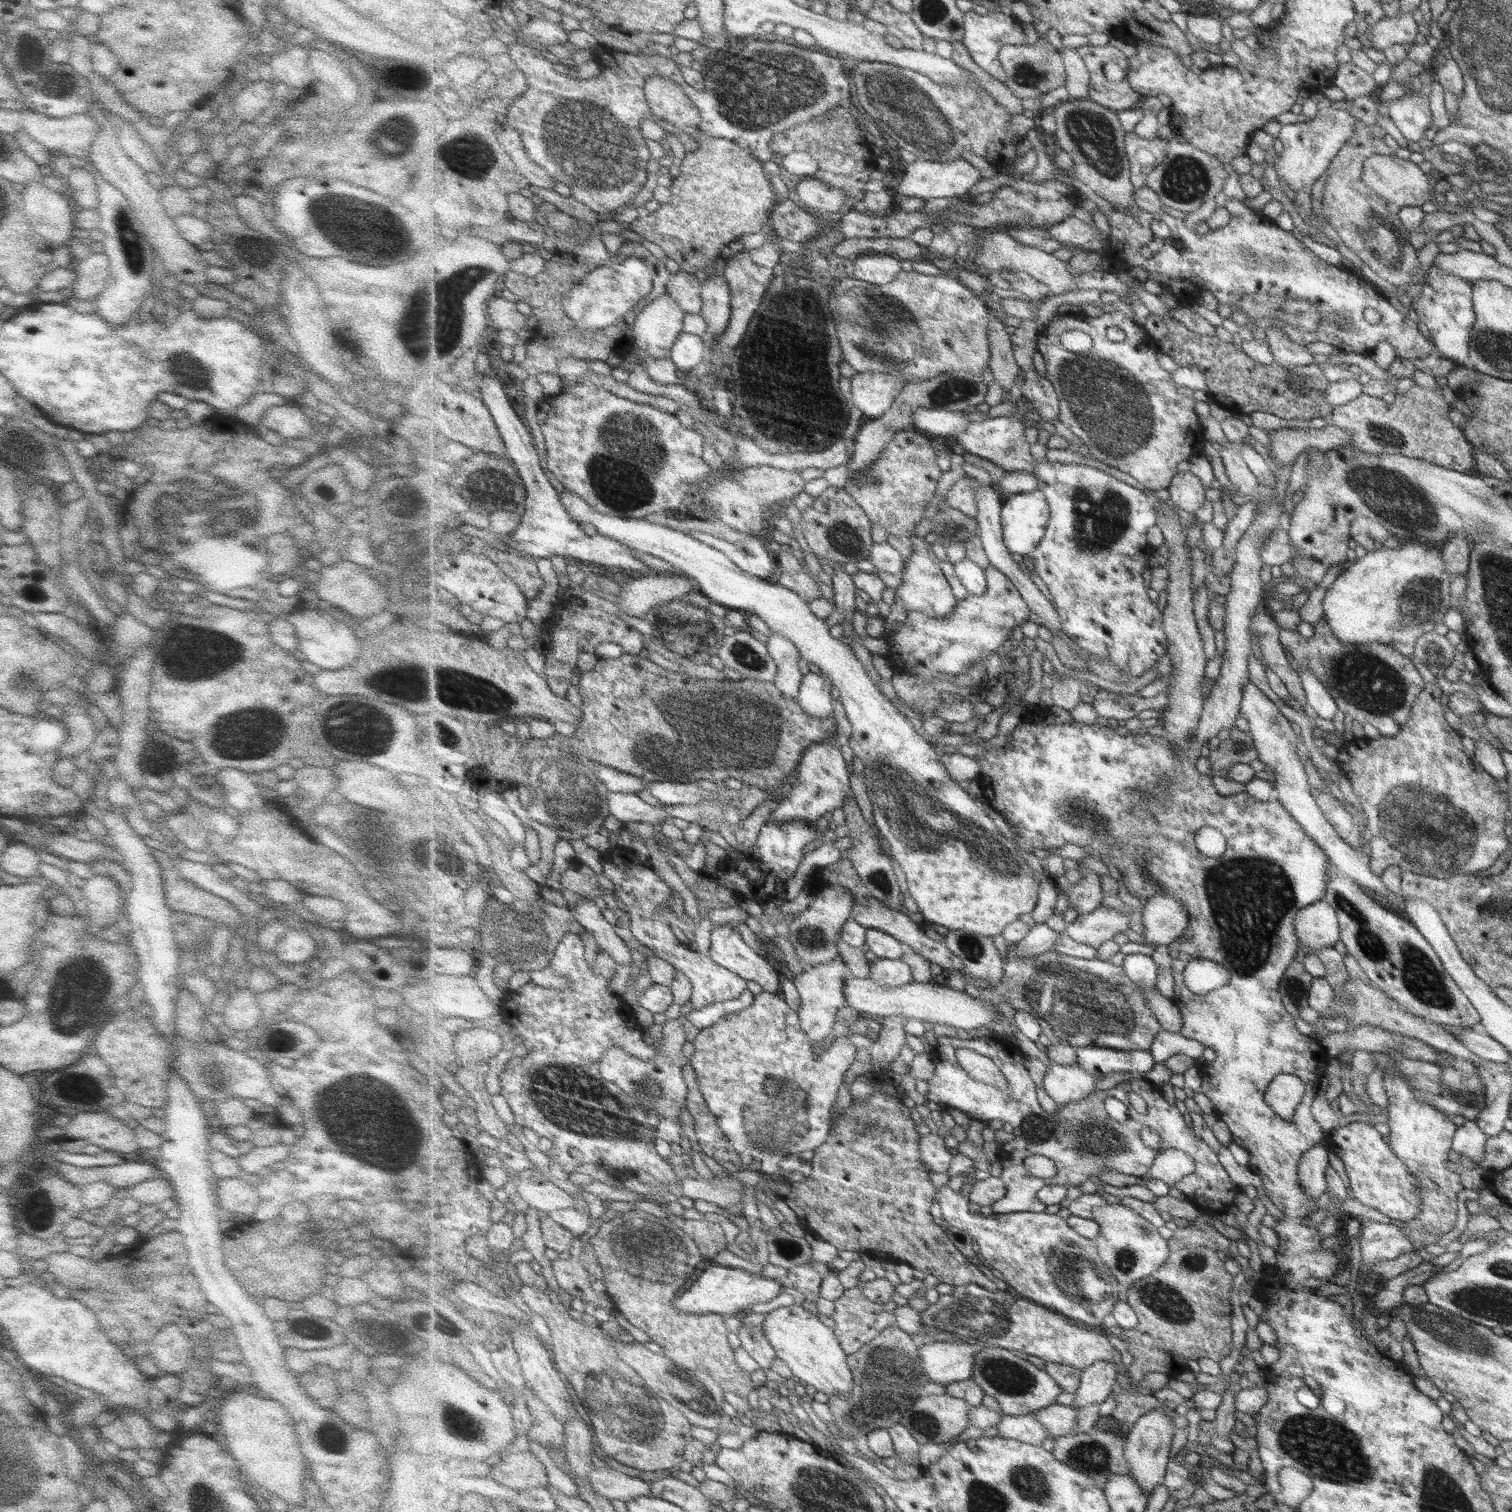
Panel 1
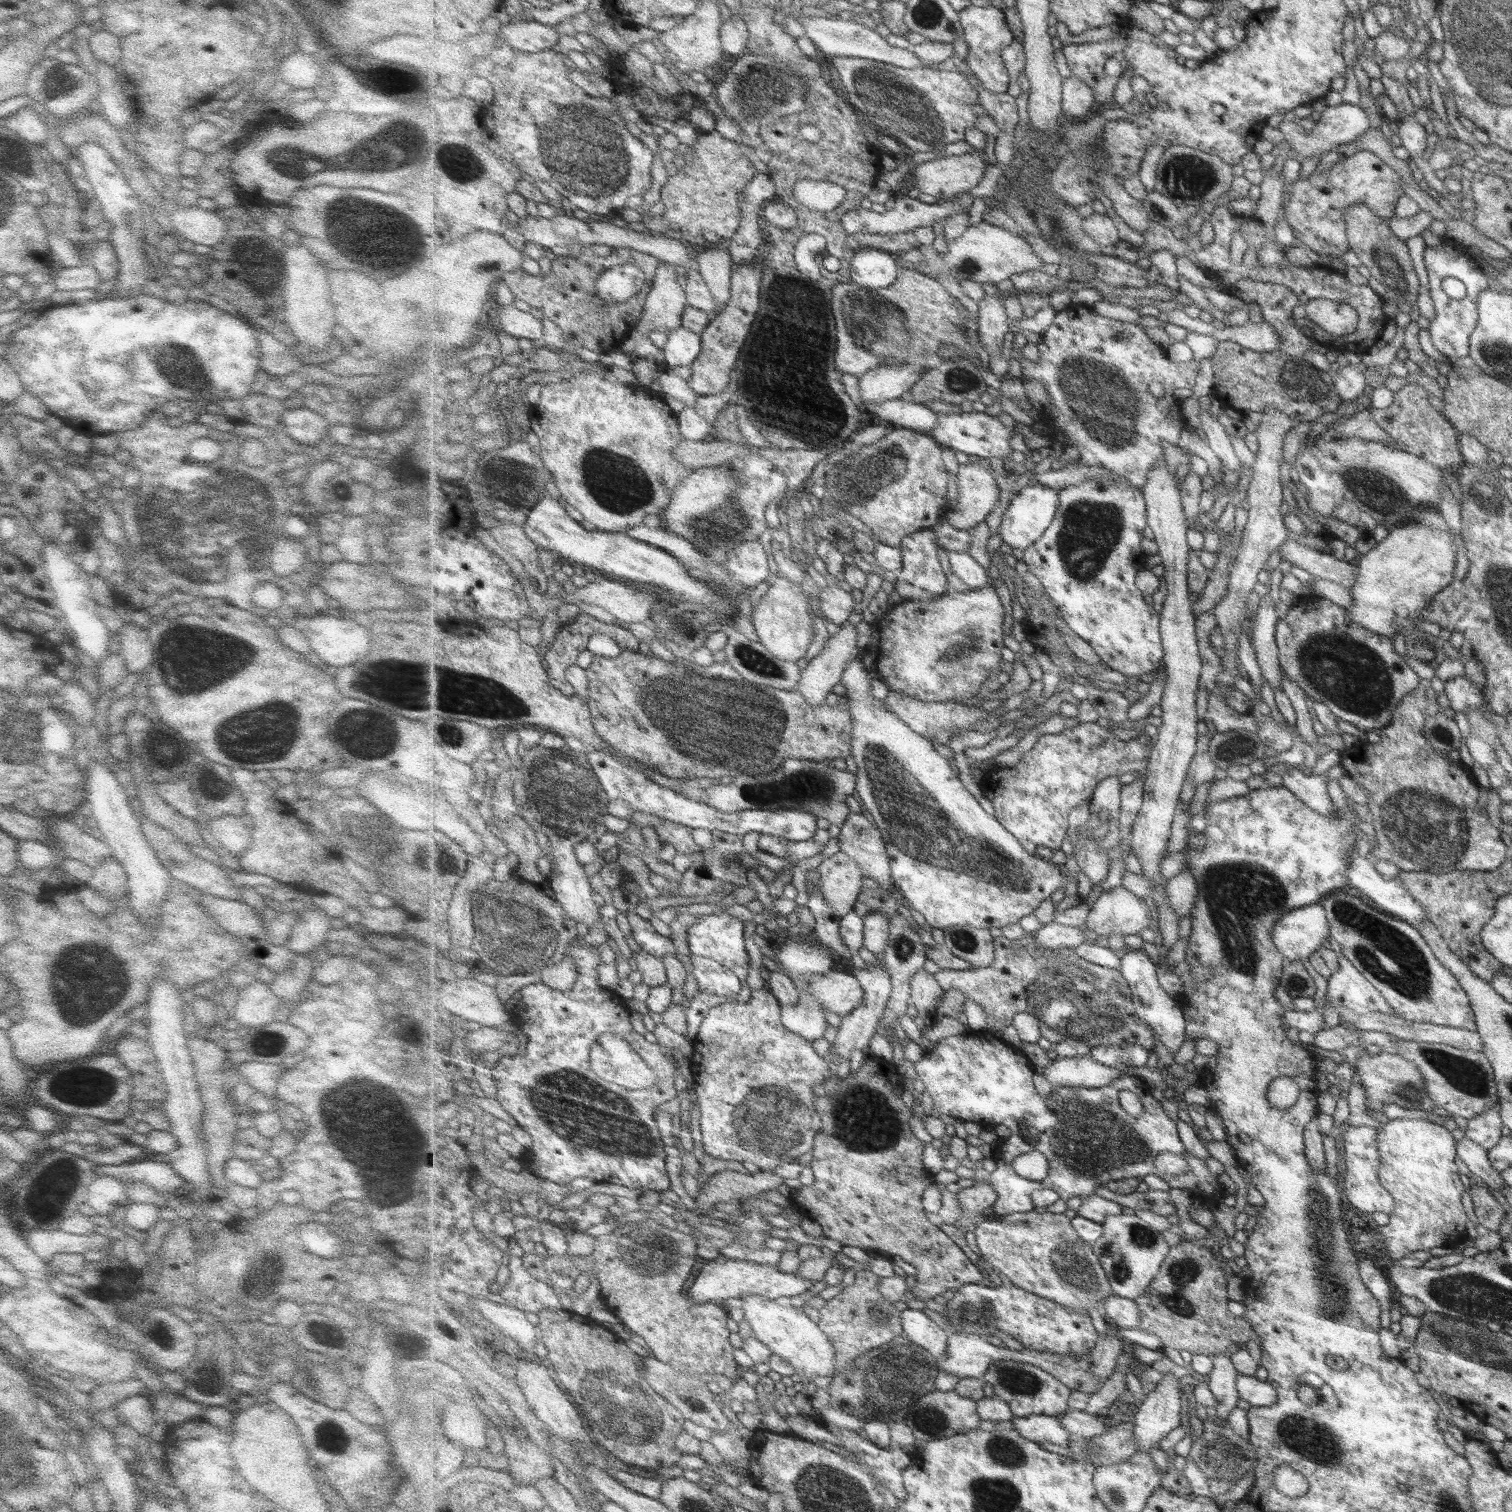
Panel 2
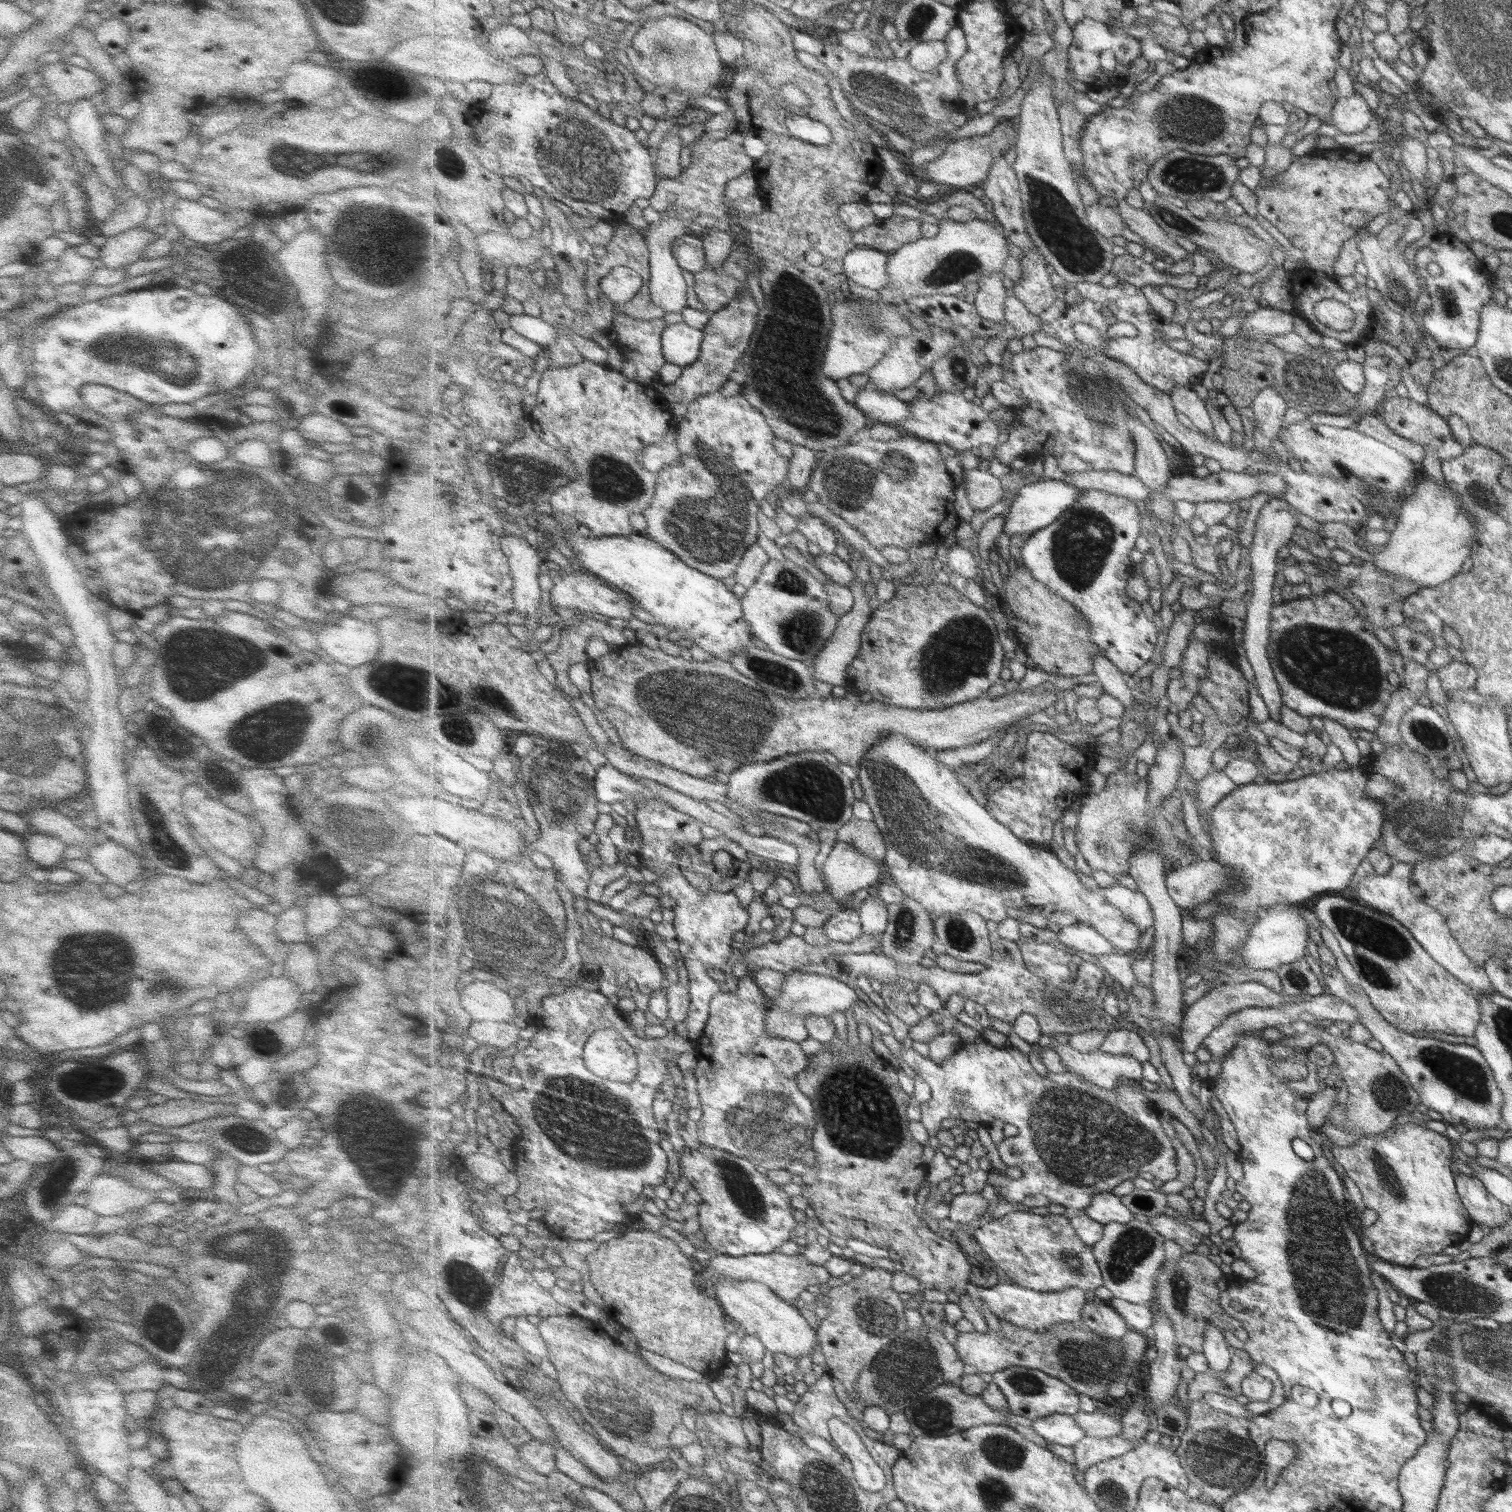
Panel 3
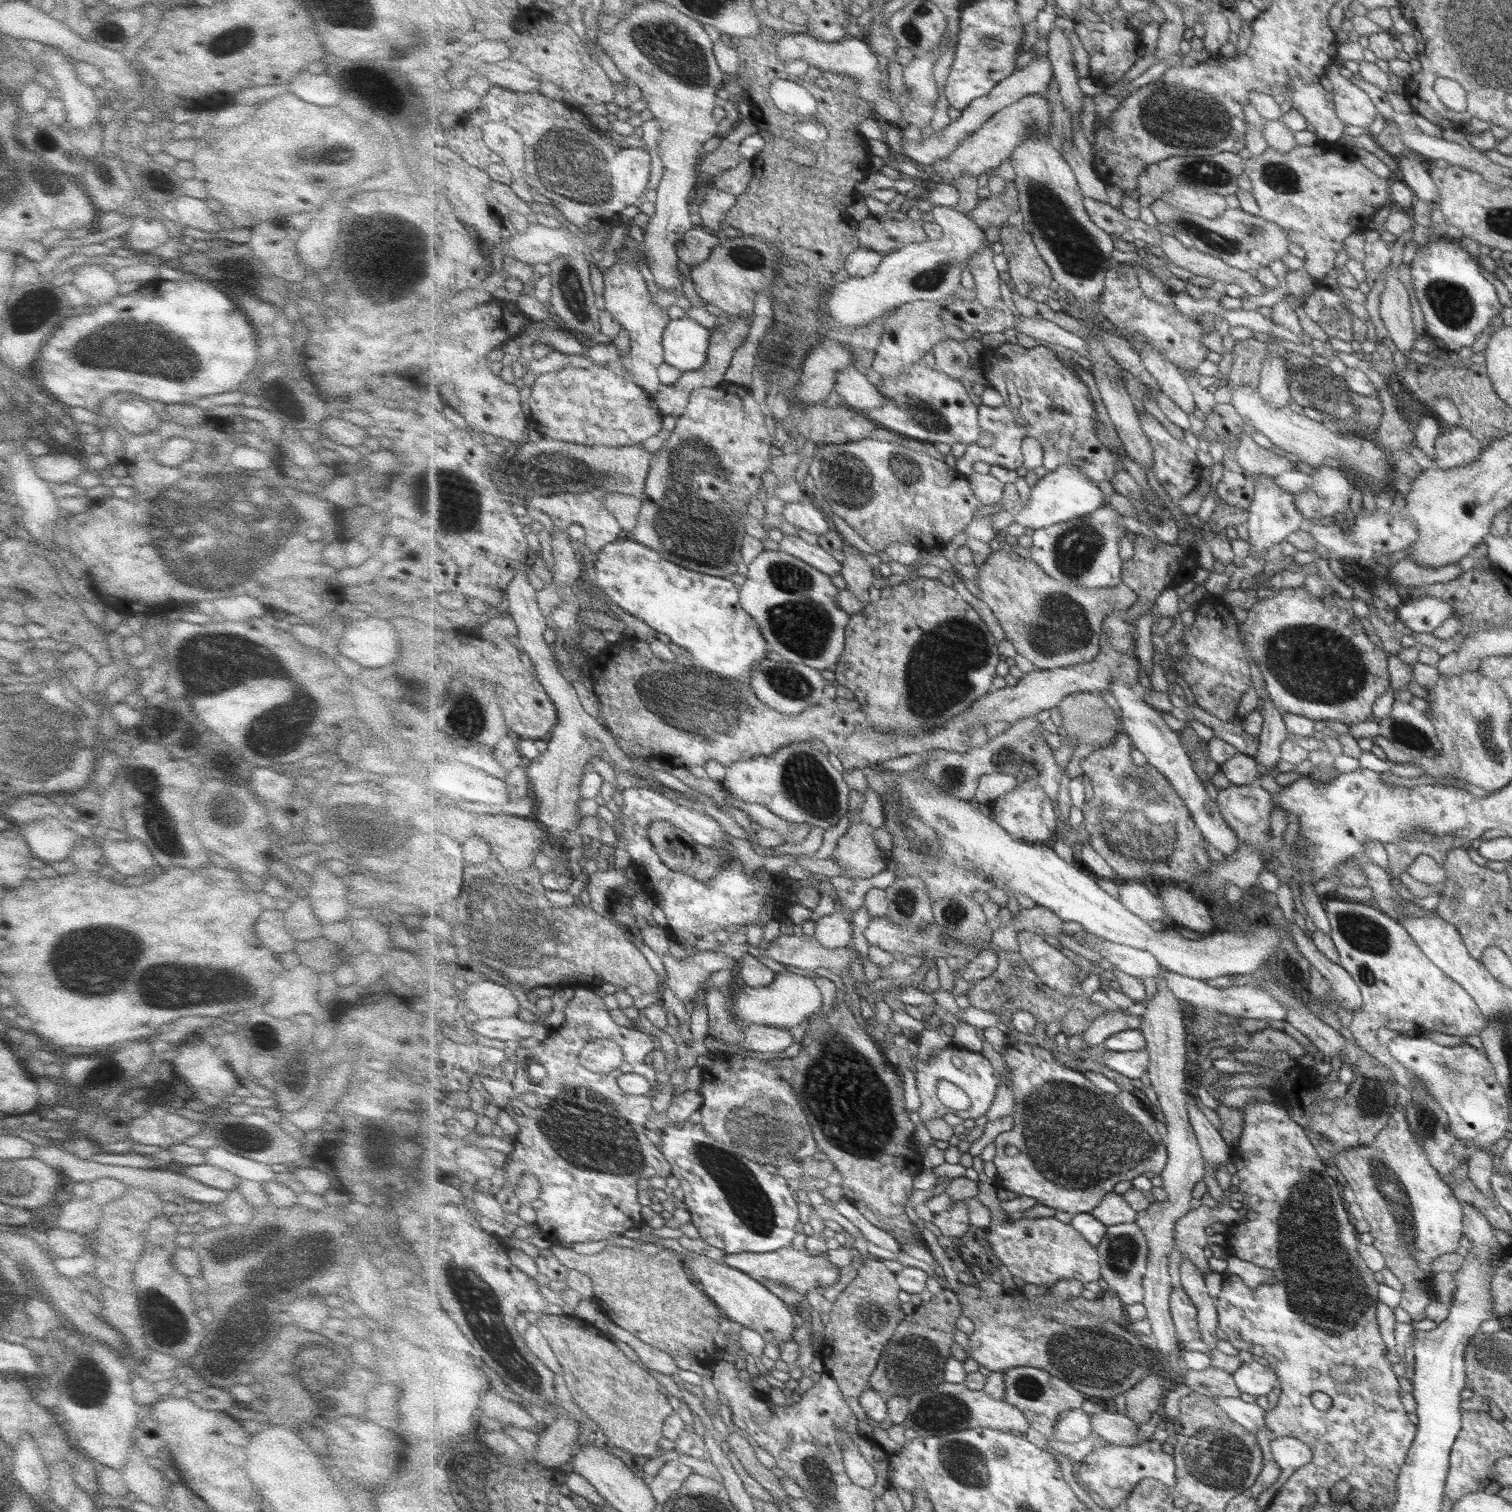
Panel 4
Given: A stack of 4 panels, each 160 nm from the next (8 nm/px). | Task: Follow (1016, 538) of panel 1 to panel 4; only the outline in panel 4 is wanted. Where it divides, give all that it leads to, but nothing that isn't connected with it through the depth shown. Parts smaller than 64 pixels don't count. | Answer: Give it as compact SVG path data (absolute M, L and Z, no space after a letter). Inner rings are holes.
M1076 464L1063 465L1058 470L1048 472L1043 478L1032 487L1029 500L1025 504L1019 504L1016 513L1016 522L1025 529L1033 531L1056 525L1075 517L1081 518L1107 505L1103 490L1098 487L1091 478L1081 471Z

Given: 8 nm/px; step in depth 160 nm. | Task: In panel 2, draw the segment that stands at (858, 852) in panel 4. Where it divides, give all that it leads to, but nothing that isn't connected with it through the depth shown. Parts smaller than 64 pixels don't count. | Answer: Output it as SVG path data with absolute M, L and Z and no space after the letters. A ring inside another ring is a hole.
M840 850L824 859L817 870L820 872L819 889L832 911L841 917L853 911L860 897L865 878L857 860Z

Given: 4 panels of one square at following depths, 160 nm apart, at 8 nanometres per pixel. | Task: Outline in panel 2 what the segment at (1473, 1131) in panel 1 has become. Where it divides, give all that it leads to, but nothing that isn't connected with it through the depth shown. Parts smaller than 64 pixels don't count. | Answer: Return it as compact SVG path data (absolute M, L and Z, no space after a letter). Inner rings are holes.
M1463 1136L1455 1144L1455 1155L1465 1164L1470 1174L1485 1183L1487 1190L1498 1191L1499 1194L1502 1194L1505 1184L1501 1181L1499 1173L1489 1165L1486 1150L1475 1146L1469 1138Z

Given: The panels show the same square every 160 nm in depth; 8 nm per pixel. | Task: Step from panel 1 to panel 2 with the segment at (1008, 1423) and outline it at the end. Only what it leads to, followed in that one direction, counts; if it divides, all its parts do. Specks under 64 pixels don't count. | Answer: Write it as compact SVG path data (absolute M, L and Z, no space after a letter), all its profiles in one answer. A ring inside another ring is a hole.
M1036 1415L1031 1417L1015 1417L1012 1421L1014 1430L1022 1438L1029 1439L1031 1442L1051 1442L1062 1447L1067 1447L1070 1438L1069 1431L1061 1423L1060 1417Z

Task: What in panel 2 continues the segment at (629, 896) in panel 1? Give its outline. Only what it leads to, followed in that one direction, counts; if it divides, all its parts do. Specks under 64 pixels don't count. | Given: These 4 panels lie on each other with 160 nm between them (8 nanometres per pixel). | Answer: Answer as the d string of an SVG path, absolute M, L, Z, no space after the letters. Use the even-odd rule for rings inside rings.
M625 906L624 913L631 924L632 936L643 951L661 960L668 954L677 956L677 948L667 937L661 936L650 921L641 918L634 907ZM690 954L690 962L693 966L693 976L698 988L702 992L717 995L727 999L733 999L741 992L743 984L730 968L723 966L712 958L698 957Z

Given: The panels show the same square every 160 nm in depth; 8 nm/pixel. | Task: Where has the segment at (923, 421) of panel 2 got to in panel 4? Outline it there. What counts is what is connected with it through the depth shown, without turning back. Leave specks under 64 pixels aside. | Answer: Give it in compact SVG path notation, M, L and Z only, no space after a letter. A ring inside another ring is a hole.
M858 365L838 372L836 392L843 398L843 404L862 412L879 408L886 398L880 388L871 384Z

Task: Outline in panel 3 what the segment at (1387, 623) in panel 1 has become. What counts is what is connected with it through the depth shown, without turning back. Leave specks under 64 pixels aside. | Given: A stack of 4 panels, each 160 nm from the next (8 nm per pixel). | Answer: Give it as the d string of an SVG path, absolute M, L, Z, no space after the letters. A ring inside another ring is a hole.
M1422 475L1412 489L1412 494L1399 503L1398 513L1395 516L1395 528L1387 532L1388 539L1383 548L1372 556L1373 566L1394 578L1404 578L1416 584L1419 589L1439 586L1460 572L1463 560L1469 556L1469 546L1473 545L1474 526L1472 518L1460 508L1456 494L1453 494L1446 484L1433 482L1428 476Z

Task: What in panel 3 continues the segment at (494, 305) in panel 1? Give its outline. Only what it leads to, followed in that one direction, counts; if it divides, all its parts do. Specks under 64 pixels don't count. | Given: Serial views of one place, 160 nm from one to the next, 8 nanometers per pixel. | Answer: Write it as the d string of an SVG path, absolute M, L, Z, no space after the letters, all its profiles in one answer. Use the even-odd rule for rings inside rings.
M524 313L510 316L510 328L519 335L537 343L544 350L558 339L560 333L556 326L552 326L540 317L535 318L535 316L527 316Z

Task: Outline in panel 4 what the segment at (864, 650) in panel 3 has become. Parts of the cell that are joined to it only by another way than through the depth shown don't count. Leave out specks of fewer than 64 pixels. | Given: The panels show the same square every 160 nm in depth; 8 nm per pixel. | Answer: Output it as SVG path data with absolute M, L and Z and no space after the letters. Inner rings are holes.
M918 577L917 579L906 579L893 587L885 586L881 589L880 599L874 603L867 605L860 613L852 615L846 630L846 645L840 662L833 668L836 674L836 681L843 687L849 689L854 695L854 699L861 704L861 711L867 716L869 722L873 724L873 728L881 730L881 732L893 732L893 730L903 730L903 732L911 732L911 734L925 734L927 730L935 730L945 726L945 722L952 721L953 718L960 717L977 701L985 697L994 690L993 680L997 678L997 666L1001 664L1001 654L997 650L998 640L993 636L992 630L988 623L980 617L975 610L963 597L960 596L958 590L953 586L945 586L939 579L930 579Z

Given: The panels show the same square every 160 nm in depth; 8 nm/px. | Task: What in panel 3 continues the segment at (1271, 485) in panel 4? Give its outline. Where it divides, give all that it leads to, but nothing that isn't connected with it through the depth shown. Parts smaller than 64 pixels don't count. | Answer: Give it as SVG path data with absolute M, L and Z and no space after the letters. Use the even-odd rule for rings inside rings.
M1270 496L1264 506L1260 509L1259 515L1255 521L1255 532L1250 548L1250 566L1252 580L1252 597L1249 601L1249 607L1246 616L1246 629L1244 632L1244 646L1241 652L1244 663L1248 670L1255 674L1256 686L1259 690L1259 696L1263 698L1267 708L1269 708L1269 719L1277 724L1281 724L1281 714L1283 712L1283 700L1279 682L1275 678L1273 666L1269 658L1268 646L1272 637L1272 610L1275 607L1273 603L1273 590L1275 590L1275 576L1277 576L1277 560L1280 558L1280 550L1291 540L1295 529L1300 525L1297 518L1298 512L1284 499Z

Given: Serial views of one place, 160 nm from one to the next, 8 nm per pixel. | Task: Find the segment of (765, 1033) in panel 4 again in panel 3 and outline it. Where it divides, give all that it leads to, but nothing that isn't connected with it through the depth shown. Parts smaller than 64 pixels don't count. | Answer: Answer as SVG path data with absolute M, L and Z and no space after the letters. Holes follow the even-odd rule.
M781 1009L768 1011L766 1033L790 1041L803 1042L809 1038L806 1016L788 1013Z

